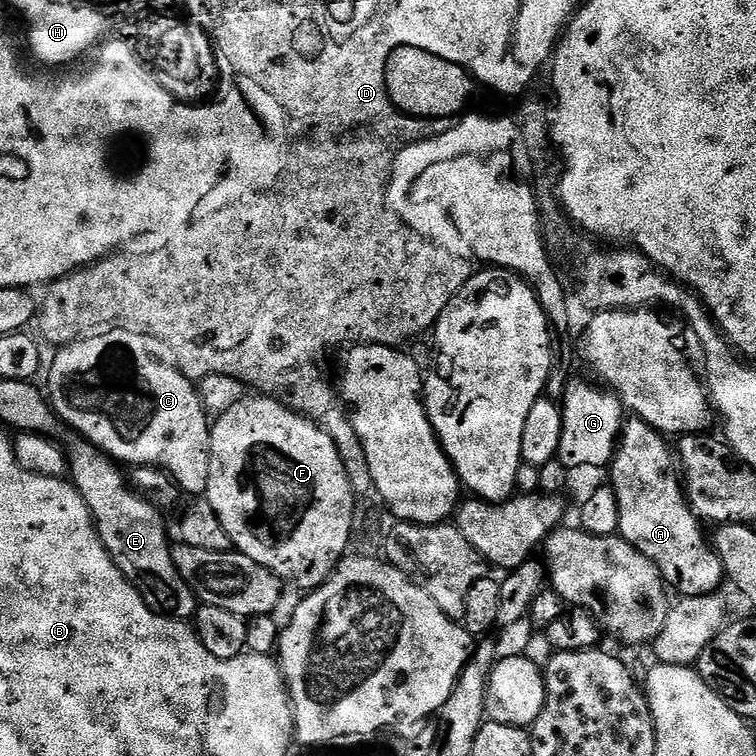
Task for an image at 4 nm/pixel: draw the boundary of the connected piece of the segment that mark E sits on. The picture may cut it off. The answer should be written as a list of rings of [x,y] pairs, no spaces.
[[[72,439],[76,440],[66,444],[70,480],[82,494],[110,558],[118,570],[122,570],[124,577],[144,593],[146,606],[153,608],[160,616],[191,621],[195,617],[198,601],[192,587],[184,581],[182,574],[178,574],[178,566],[172,557],[174,544],[168,541],[165,513],[132,487],[126,479],[125,469],[112,457],[95,448],[89,440]]]

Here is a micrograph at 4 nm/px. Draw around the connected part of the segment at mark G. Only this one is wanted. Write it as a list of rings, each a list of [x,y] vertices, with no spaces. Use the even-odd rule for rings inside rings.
[[[573,379],[562,392],[564,396],[560,409],[562,442],[558,458],[570,470],[576,470],[576,468],[607,469],[611,465],[613,456],[616,455],[620,432],[624,429],[626,409],[619,395],[607,387],[592,384]]]

